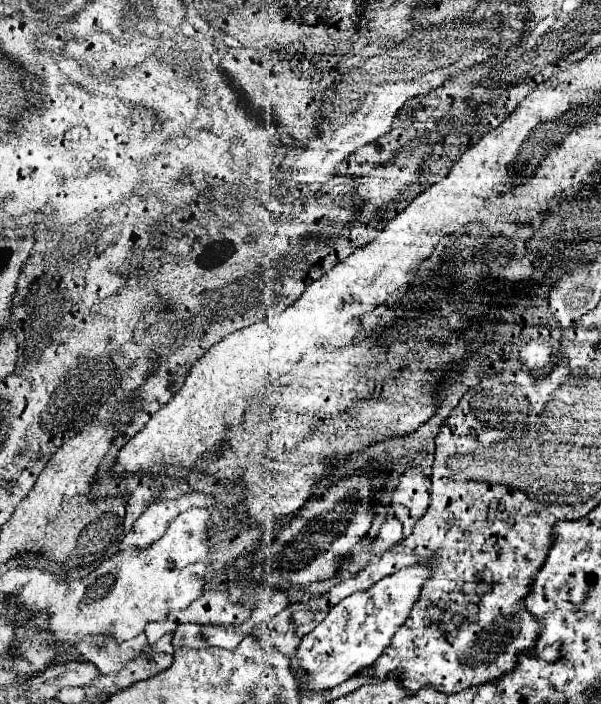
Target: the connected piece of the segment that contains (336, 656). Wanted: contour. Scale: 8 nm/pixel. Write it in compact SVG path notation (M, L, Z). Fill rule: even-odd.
M434 556L382 578L368 590L360 590L344 598L328 612L328 616L312 632L308 632L302 638L296 656L300 658L300 668L304 668L308 674L308 688L334 688L350 676L354 676L360 668L376 662L376 658L390 644L390 638L410 616L410 610L418 600L424 582L432 578L432 562L436 562Z

